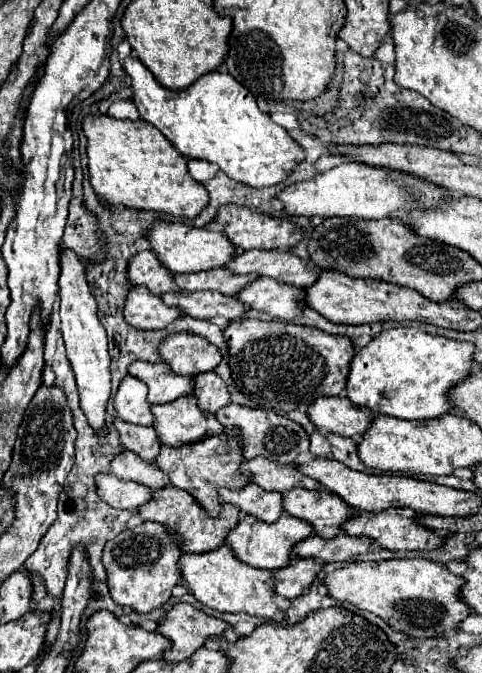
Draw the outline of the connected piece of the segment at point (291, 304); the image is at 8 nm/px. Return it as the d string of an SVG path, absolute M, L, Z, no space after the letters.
M261 277L253 281L237 295L237 299L281 321L293 321L307 307L305 289L277 283L275 279L269 279L269 277Z

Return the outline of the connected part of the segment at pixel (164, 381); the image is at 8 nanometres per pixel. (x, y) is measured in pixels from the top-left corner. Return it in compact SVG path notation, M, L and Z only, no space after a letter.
M135 361L129 367L129 373L147 383L149 403L169 403L193 391L193 377L181 377L173 373L165 361Z

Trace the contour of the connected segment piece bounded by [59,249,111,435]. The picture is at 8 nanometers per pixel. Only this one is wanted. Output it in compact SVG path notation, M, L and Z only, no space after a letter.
M61 249L59 297L61 297L61 333L67 347L67 359L77 379L81 409L91 429L97 435L103 435L107 429L105 413L107 413L107 401L111 395L111 371L109 371L111 359L107 353L107 337L97 317L97 303L85 279L85 265L77 259L77 255L73 255L73 251L67 251L67 249Z

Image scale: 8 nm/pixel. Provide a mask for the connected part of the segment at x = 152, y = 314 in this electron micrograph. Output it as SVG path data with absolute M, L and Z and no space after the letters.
M133 287L129 297L127 297L127 303L125 303L125 319L137 327L137 329L165 329L167 325L171 325L173 321L177 321L179 317L183 315L181 309L177 307L167 307L159 295L153 295L149 289L145 287Z

